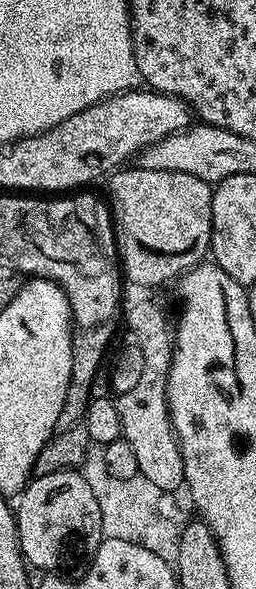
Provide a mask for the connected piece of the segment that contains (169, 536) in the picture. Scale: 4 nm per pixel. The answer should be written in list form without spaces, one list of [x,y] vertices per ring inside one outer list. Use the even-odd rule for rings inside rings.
[[[101,449],[90,450],[79,470],[87,485],[91,485],[95,501],[99,501],[101,533],[104,538],[131,541],[135,545],[143,545],[143,549],[151,549],[151,553],[159,557],[176,560],[181,530],[185,528],[187,516],[174,492],[159,489],[159,485],[154,485],[152,481],[147,481],[147,477],[139,474],[126,479],[111,477],[111,473],[107,473],[105,452]]]

